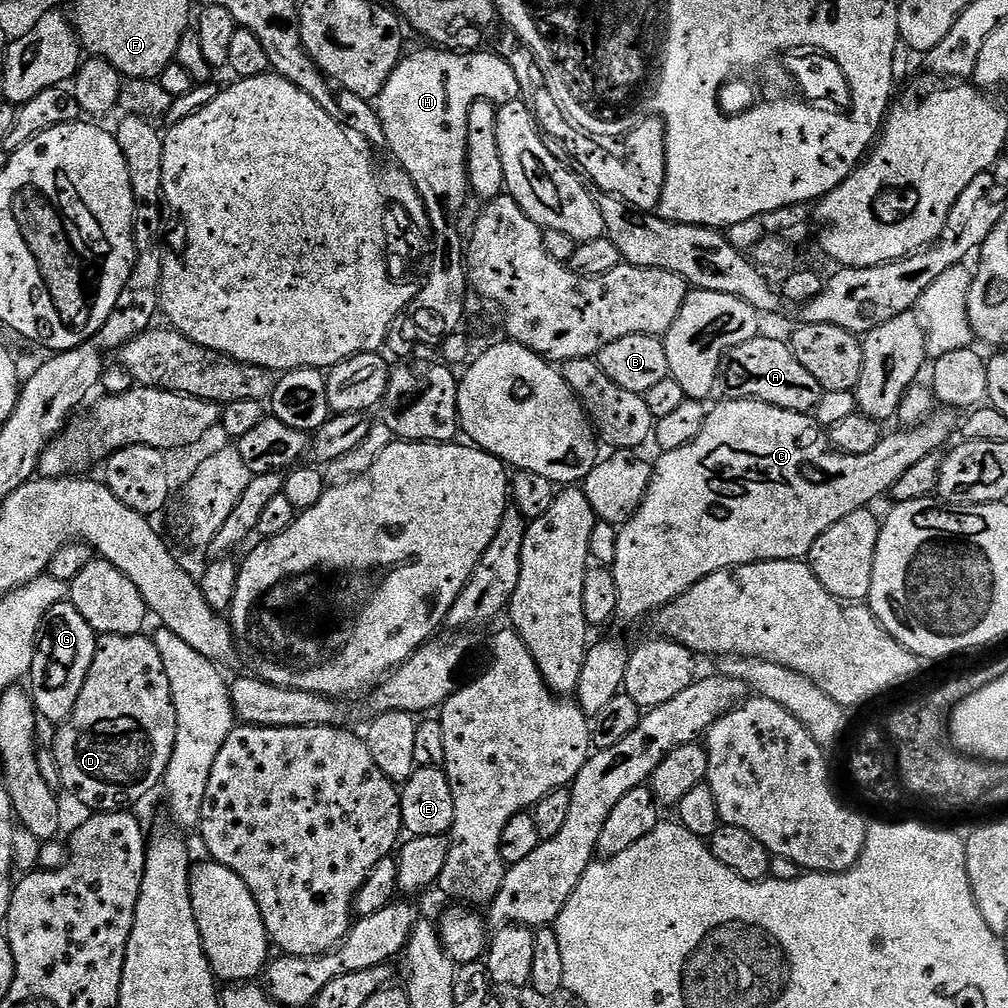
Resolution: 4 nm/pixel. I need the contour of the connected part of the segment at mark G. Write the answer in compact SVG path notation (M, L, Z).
M70 602L55 604L44 616L43 623L39 628L39 639L36 641L36 652L33 654L33 664L30 673L32 688L30 695L37 713L44 716L52 723L52 726L59 726L68 719L74 706L78 702L78 694L82 694L82 686L88 677L90 666L94 662L96 653L96 641L98 633L92 629L90 622L82 618L82 614Z

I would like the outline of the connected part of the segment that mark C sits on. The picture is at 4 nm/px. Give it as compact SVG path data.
M725 399L725 404L720 404L715 409L709 411L708 416L704 419L702 430L686 446L678 450L670 450L663 453L654 464L650 472L647 492L644 500L640 504L637 512L626 521L619 529L620 537L618 538L618 554L614 562L610 565L614 574L614 582L618 582L618 606L616 607L616 616L624 620L640 620L643 616L651 617L653 613L669 604L672 600L682 595L686 590L690 590L702 578L710 574L720 572L724 568L735 568L737 564L757 564L760 560L804 560L808 551L814 546L814 542L825 532L834 526L846 514L854 514L854 510L869 507L880 495L887 493L893 486L894 482L914 466L914 462L922 462L922 458L939 453L940 447L948 440L948 435L954 432L952 420L947 416L947 411L937 411L935 414L923 420L920 424L914 424L905 427L904 432L892 432L885 435L870 450L870 454L861 456L851 456L836 451L828 443L828 437L822 431L819 424L811 415L803 412L791 412L785 408L779 408L773 404L763 404L761 400L733 400Z

